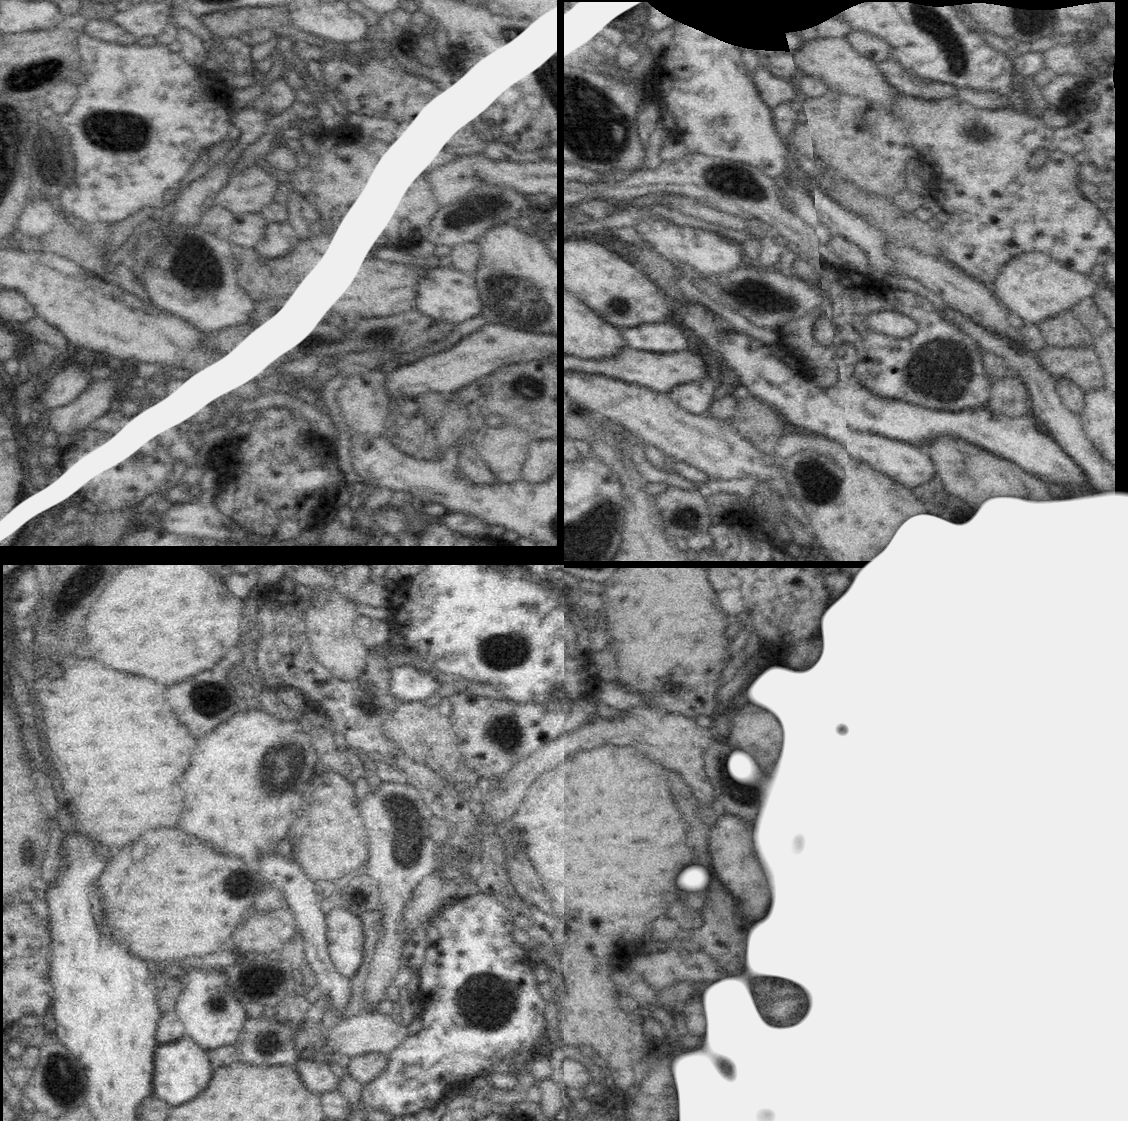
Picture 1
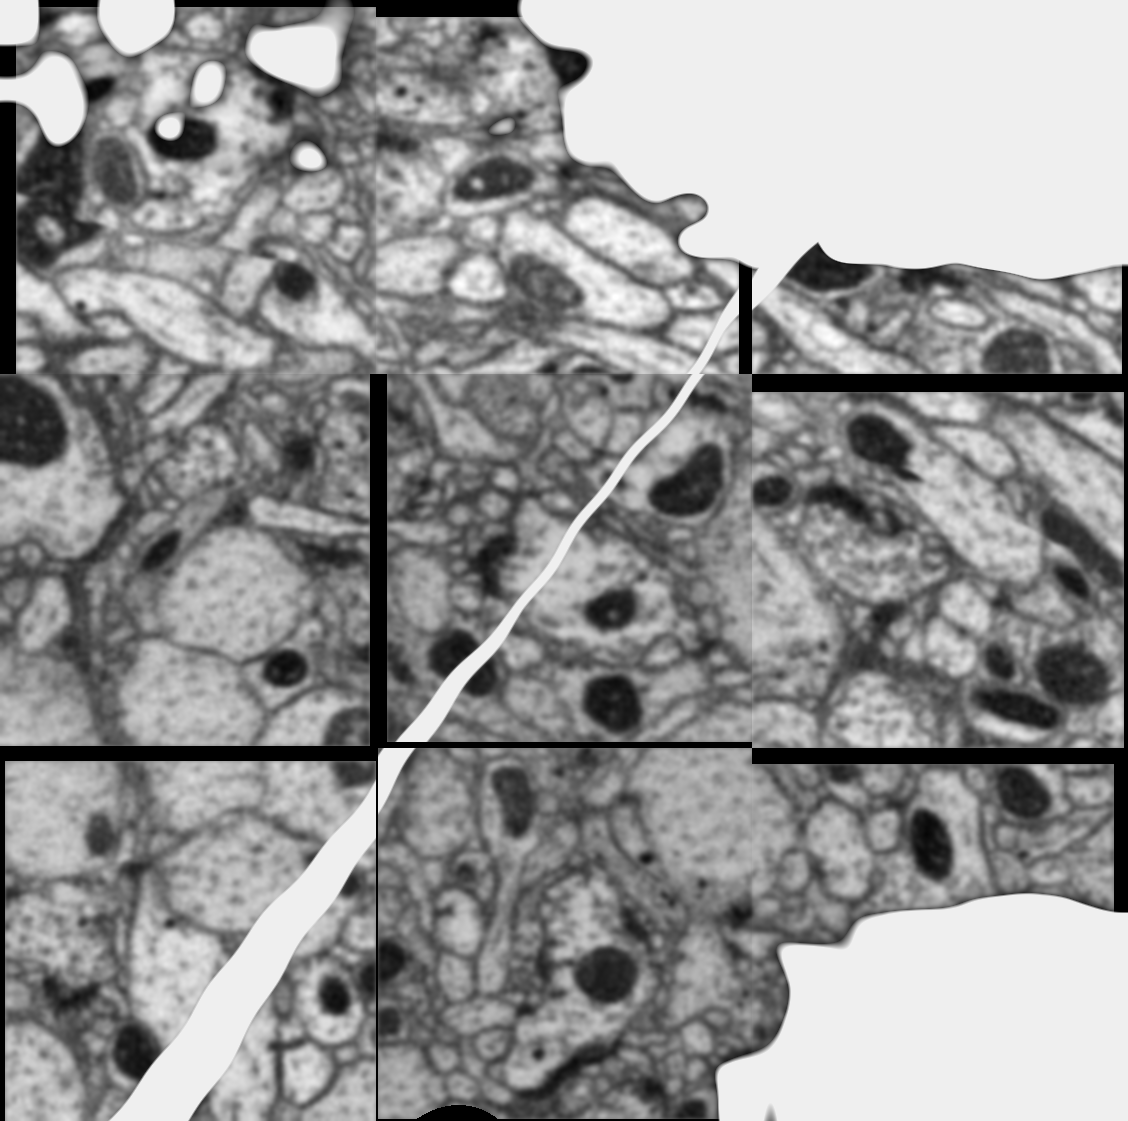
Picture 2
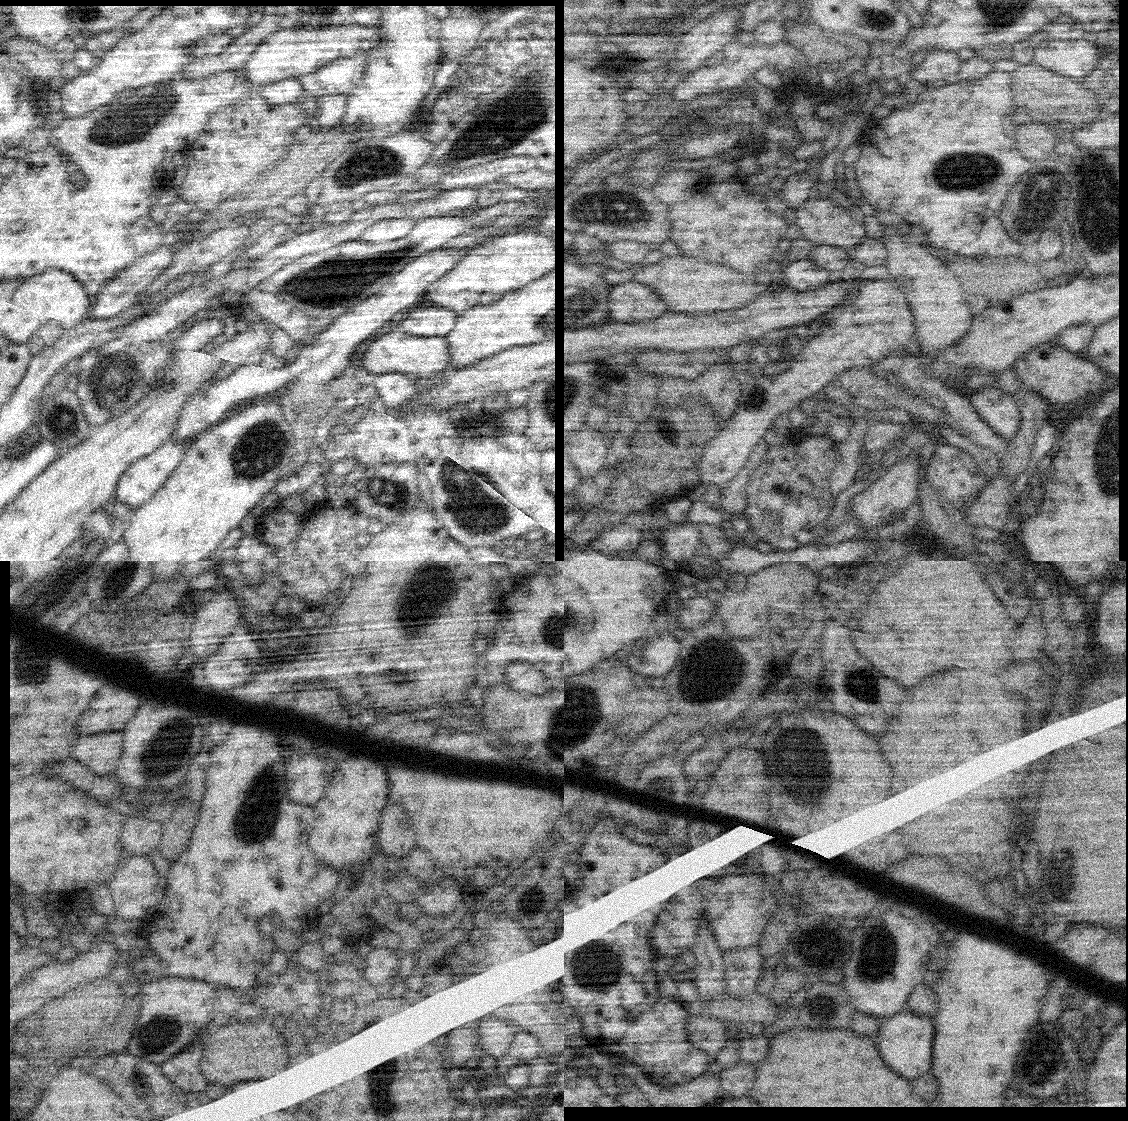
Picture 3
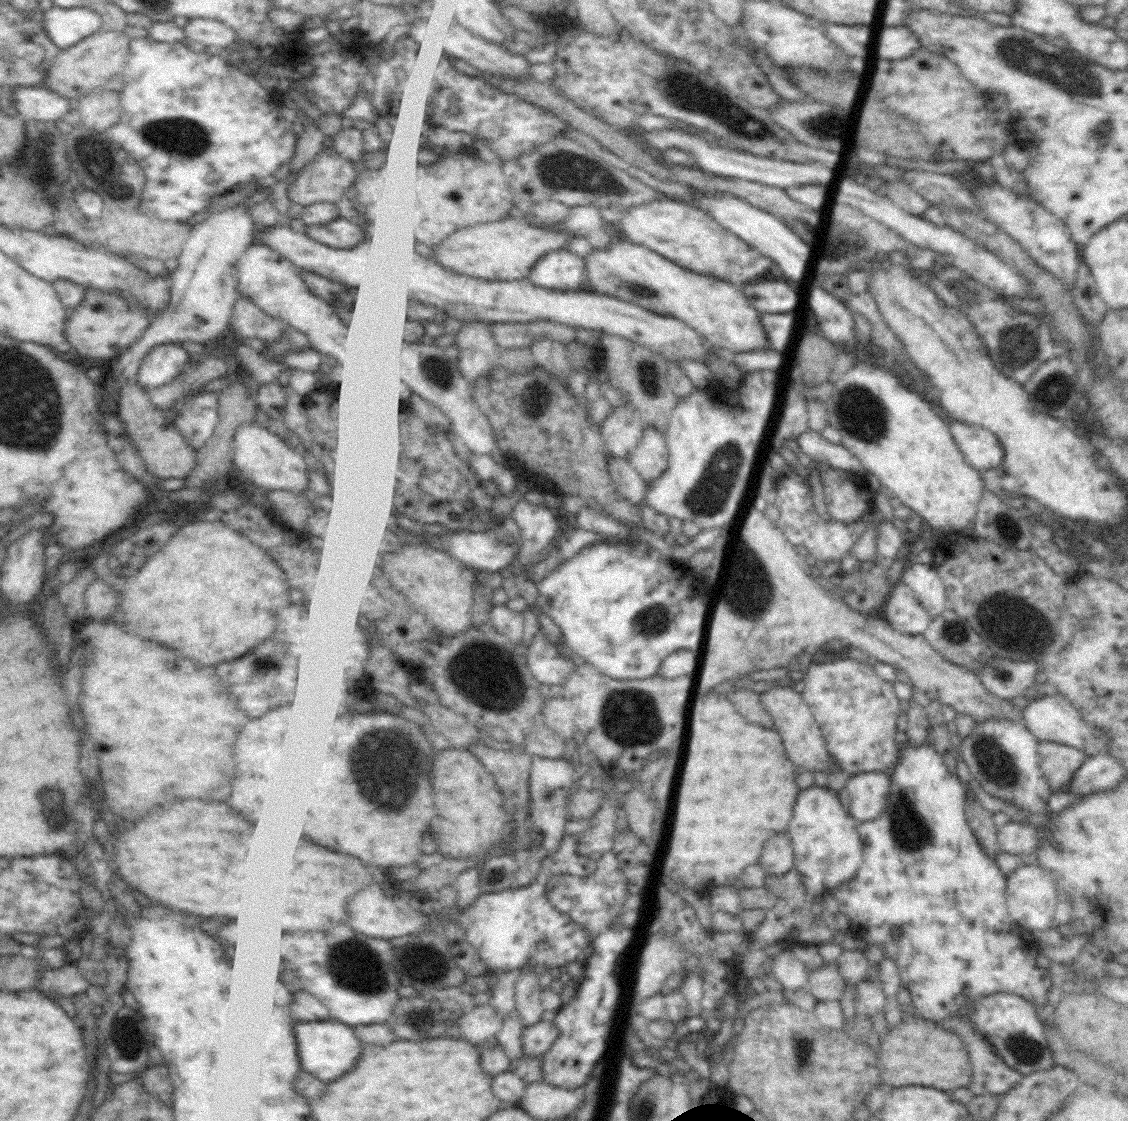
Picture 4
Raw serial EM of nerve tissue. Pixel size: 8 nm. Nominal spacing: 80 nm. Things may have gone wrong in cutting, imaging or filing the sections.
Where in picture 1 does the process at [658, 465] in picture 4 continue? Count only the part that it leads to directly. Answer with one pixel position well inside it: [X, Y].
[542, 461]

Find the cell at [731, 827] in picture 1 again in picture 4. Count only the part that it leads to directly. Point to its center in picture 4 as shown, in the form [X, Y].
[826, 847]

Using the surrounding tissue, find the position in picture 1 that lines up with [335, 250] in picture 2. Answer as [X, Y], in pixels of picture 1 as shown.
[266, 248]

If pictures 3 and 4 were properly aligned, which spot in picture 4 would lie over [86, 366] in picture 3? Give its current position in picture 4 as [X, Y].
[1043, 330]

